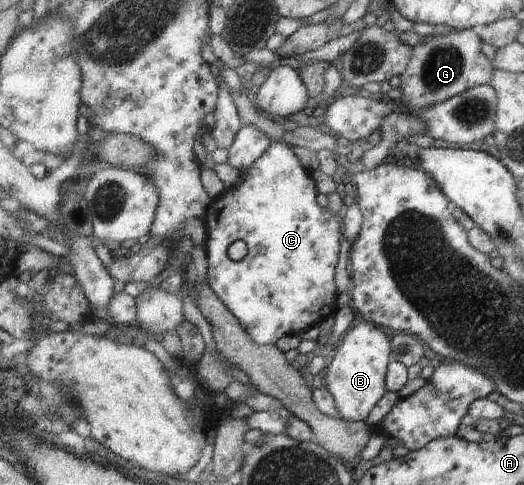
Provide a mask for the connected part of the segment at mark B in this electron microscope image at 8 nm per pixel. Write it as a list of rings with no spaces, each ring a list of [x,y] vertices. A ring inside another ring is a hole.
[[[355,320],[348,328],[334,361],[326,368],[326,381],[335,407],[346,420],[361,422],[370,415],[378,401],[386,395],[387,373],[391,363],[392,344],[386,333],[374,322]]]

